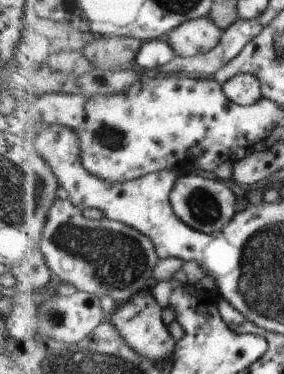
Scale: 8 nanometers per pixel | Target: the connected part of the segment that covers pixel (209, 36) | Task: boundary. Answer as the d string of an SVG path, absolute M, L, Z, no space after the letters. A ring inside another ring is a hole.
M210 16L188 20L167 36L168 43L182 57L194 57L211 52L220 42L224 31Z

